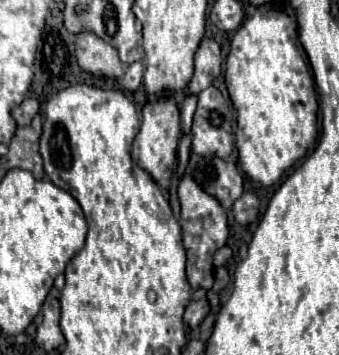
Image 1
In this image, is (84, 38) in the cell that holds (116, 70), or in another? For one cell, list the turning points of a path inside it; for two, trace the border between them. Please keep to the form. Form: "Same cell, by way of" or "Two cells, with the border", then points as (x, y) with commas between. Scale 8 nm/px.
Same cell, by way of (101, 49)

